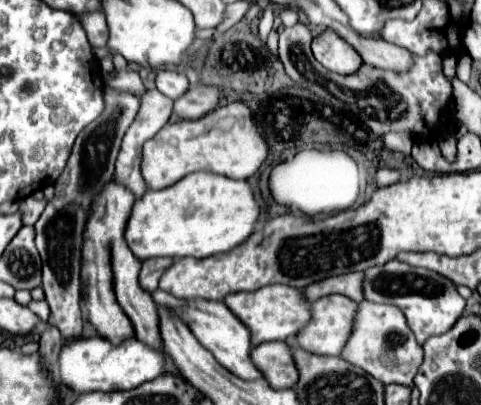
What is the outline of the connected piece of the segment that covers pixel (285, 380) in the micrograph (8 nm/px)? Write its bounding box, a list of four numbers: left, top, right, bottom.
[252,342,300,388]

